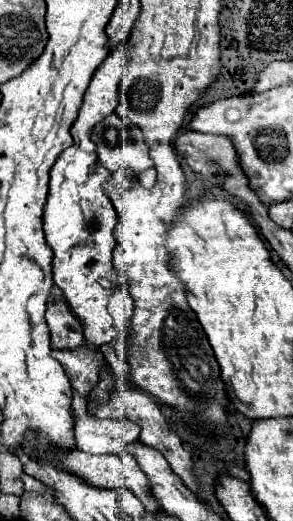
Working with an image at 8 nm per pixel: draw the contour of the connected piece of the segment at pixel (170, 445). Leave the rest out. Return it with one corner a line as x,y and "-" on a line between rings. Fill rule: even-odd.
117,388
117,390
111,392
109,404
103,406
103,408
93,410
93,414
95,414
97,418
129,418
129,420
133,420
135,424
139,424
139,426
141,426
141,436
139,436
139,440
141,440
143,444
149,444
149,446
157,448
157,450
167,458
167,462
169,462
169,466
173,468
173,472
179,474
181,480
185,480
185,484
187,484
193,492
197,492
197,482
195,482
193,472
191,472
191,452
185,450
185,444
181,442
181,438
179,438
173,430
169,430
169,426
167,426
163,414
161,414
161,410
159,410
159,406
153,402
151,396
145,396
145,392
135,390
135,388

